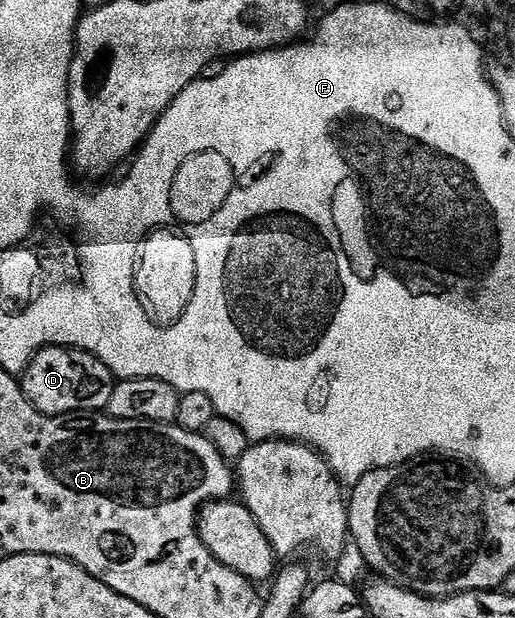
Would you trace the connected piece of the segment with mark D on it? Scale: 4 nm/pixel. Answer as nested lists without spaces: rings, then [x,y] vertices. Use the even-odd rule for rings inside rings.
[[[43,347],[22,373],[23,395],[35,411],[43,415],[99,413],[109,405],[117,380],[107,366],[87,351],[66,347]]]

